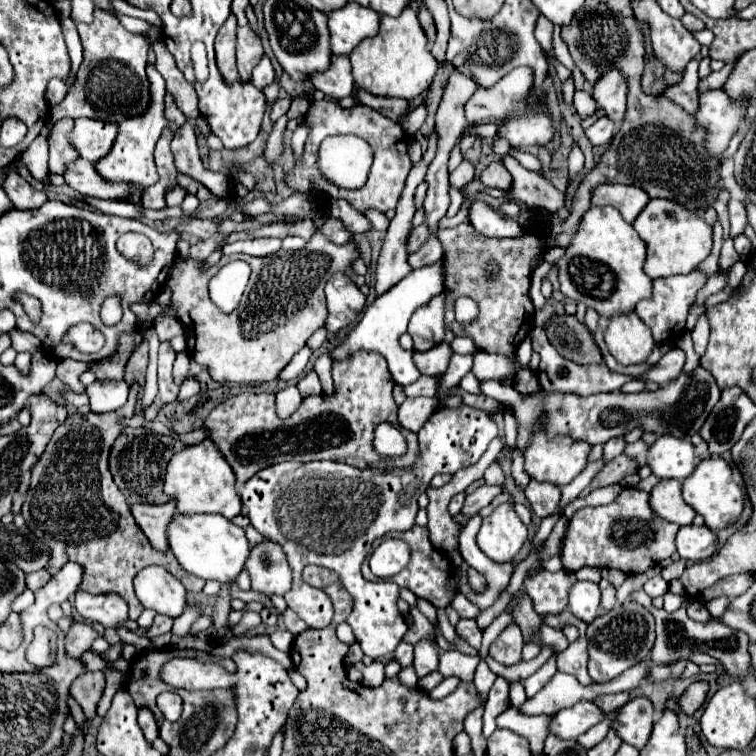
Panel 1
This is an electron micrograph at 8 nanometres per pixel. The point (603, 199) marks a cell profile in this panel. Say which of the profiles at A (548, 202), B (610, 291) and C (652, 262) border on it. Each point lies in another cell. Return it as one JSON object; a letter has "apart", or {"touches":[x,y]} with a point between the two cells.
{"A":"apart","B":{"touches":[615,209]},"C":{"touches":[642,211]}}

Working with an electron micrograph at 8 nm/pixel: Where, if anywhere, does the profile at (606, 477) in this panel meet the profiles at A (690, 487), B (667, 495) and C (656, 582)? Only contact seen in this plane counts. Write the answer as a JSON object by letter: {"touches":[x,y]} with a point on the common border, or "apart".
{"A":"apart","B":"apart","C":"apart"}

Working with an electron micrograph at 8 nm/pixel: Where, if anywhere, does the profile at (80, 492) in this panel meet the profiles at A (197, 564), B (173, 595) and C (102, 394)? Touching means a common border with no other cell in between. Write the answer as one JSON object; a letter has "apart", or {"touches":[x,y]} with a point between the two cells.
{"A":{"touches":[184,569]},"B":{"touches":[166,570]},"C":{"touches":[99,413]}}

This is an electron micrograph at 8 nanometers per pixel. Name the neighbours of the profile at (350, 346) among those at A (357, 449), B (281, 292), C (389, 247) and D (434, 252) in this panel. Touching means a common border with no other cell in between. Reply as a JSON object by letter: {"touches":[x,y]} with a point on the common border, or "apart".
{"A":{"touches":[371,352]},"B":"apart","C":{"touches":[396,283]},"D":{"touches":[427,264]}}

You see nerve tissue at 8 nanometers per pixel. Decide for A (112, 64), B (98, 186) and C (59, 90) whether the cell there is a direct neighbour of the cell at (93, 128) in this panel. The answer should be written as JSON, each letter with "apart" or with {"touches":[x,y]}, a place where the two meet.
{"A":{"touches":[97,119]},"B":{"touches":[87,160]},"C":"apart"}

